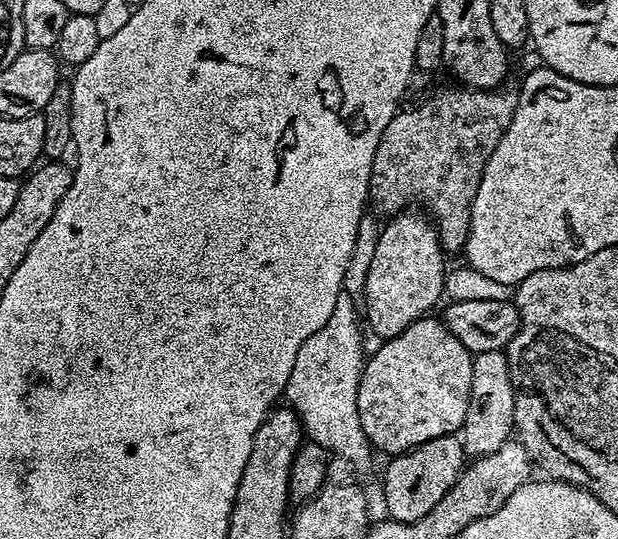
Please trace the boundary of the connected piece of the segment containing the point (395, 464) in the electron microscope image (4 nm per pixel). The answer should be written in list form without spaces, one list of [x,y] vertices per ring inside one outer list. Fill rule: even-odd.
[[[456,434],[435,437],[423,445],[413,447],[410,451],[405,451],[402,455],[394,455],[388,460],[389,464],[385,467],[385,507],[388,518],[399,521],[400,523],[414,523],[419,521],[419,517],[427,517],[439,501],[455,485],[462,471],[467,466],[467,456],[465,453],[465,444]]]

